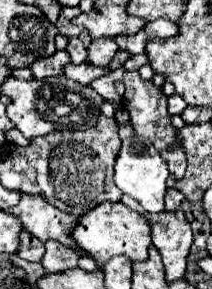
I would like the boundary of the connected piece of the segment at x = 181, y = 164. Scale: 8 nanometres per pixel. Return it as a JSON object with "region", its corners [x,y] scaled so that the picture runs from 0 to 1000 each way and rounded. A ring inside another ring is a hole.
{"region":[[[599,246],[580,266],[580,294],[590,294],[580,363],[618,398],[618,433],[646,439],[646,467],[703,481],[731,502],[759,550],[797,571],[797,592],[816,612],[854,612],[873,599],[873,578],[882,578],[882,550],[873,550],[854,502],[835,495],[835,446],[816,446],[816,433],[797,419],[788,336],[712,280],[675,280],[646,246]]]}

